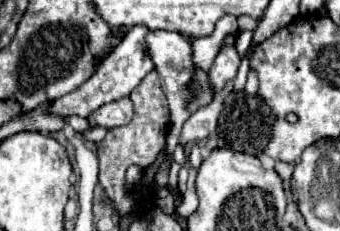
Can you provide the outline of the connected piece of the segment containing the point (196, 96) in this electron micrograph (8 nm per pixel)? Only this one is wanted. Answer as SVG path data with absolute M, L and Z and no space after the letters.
M149 30L149 34L145 36L147 48L149 48L149 56L155 64L155 70L161 76L161 88L169 100L169 108L171 108L171 128L167 134L167 146L165 152L173 152L177 148L177 140L179 140L179 132L185 124L185 120L199 110L201 106L207 106L213 100L213 92L209 88L209 78L205 72L201 70L193 70L191 58L193 58L193 48L191 48L191 40L185 38L179 32L169 32L169 30Z

